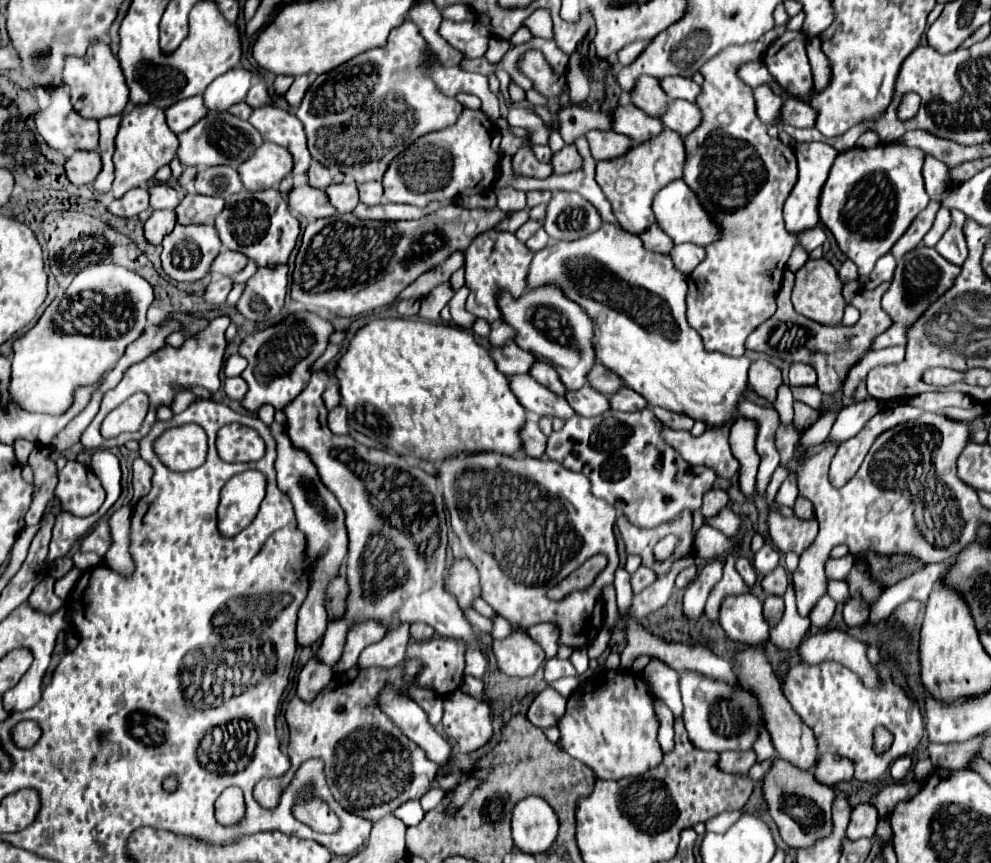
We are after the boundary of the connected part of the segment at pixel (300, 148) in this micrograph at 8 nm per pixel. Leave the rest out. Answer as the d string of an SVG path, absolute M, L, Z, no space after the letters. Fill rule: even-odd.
M264 105L256 107L254 113L248 119L266 141L284 145L294 155L294 175L306 175L308 163L310 163L310 151L306 147L306 135L302 129L302 123L296 119L296 115L274 107Z

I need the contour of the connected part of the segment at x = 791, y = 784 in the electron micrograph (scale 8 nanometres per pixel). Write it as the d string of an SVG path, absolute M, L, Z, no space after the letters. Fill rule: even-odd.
M778 757L772 765L772 769L764 775L762 781L762 795L768 805L768 813L772 815L774 823L778 825L780 837L790 847L808 847L820 837L826 837L832 829L832 799L834 789L828 785L822 785L814 779L810 771L802 771L794 767L792 763L786 763L786 759Z

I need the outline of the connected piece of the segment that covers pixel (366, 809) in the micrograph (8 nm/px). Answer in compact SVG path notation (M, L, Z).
M352 667L348 673L332 679L314 701L306 703L292 697L286 707L286 723L290 729L288 757L292 769L280 779L262 779L254 787L254 799L274 809L280 803L282 791L294 779L296 769L308 759L322 759L328 787L334 799L350 813L362 815L362 819L378 821L394 813L402 803L420 799L436 777L436 763L426 759L426 753L410 743L408 737L394 727L388 717L378 709L376 697L384 681L392 679L392 673L382 669L358 669Z

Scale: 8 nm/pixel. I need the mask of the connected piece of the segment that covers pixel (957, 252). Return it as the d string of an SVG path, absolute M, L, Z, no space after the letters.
M952 209L950 215L952 215L952 223L950 223L948 231L942 235L942 239L938 241L936 251L940 255L944 255L944 259L948 259L950 263L964 263L968 257L964 233L962 233L962 225L964 225L966 215L957 209Z

